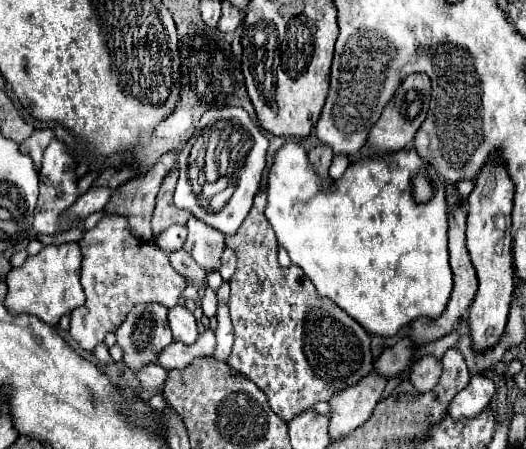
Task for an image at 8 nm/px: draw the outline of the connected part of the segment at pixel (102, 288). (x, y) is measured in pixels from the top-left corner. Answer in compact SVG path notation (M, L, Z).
M105 215L91 231L85 231L79 245L83 253L81 285L87 301L71 313L69 333L85 351L93 351L107 333L115 333L135 303L161 303L171 309L187 287L185 277L171 267L167 253L135 239L129 233L129 223L119 215Z

